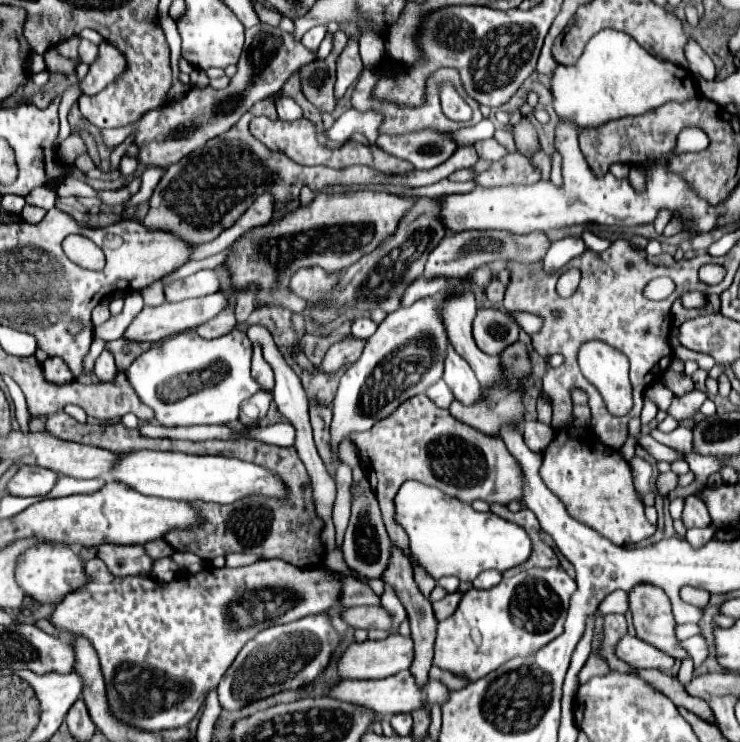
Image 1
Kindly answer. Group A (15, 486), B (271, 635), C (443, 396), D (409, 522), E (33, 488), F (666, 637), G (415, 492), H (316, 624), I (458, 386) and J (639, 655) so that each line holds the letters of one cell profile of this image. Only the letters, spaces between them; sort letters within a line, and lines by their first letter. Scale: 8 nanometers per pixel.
A E
B H
C
D G
F
I
J

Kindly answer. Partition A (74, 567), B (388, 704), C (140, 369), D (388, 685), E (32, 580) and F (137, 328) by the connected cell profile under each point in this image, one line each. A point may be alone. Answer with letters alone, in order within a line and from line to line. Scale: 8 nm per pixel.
A E
B D
C
F

